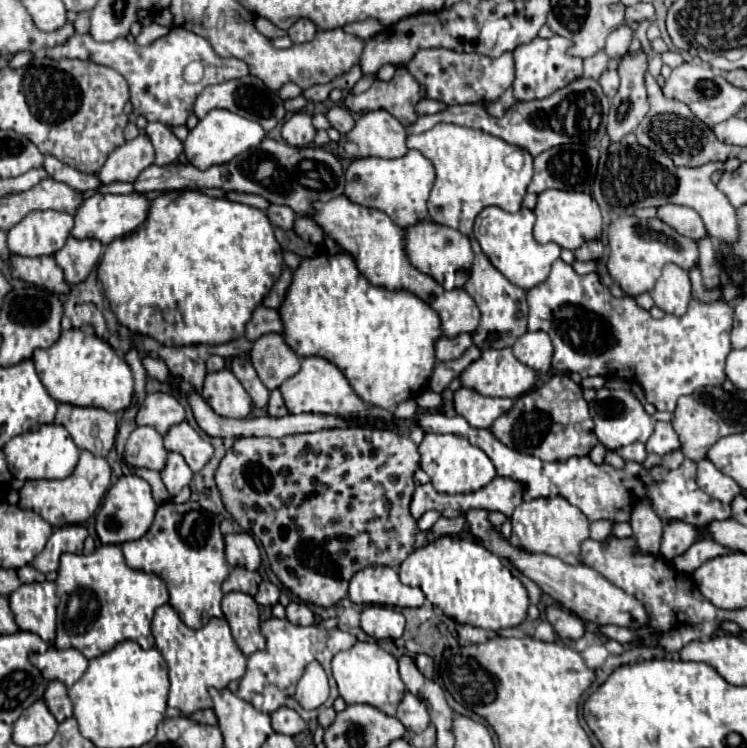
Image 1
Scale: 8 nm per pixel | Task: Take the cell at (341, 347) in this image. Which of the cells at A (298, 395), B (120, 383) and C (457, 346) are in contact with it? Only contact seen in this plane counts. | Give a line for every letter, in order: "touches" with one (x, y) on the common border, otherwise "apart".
A: touches (348, 382)
B: apart
C: touches (434, 347)

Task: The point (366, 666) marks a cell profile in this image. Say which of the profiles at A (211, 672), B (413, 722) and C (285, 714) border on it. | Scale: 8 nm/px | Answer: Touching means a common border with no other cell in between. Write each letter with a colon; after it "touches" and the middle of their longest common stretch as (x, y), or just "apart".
A: apart
B: touches (399, 703)
C: apart

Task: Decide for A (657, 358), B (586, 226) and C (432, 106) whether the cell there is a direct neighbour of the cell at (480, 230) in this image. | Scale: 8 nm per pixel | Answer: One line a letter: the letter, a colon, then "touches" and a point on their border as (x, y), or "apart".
A: touches (545, 278)
B: touches (536, 239)
C: apart

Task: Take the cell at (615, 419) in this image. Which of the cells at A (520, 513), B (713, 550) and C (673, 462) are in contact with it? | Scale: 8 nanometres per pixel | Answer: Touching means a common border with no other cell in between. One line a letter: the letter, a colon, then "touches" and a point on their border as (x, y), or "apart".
A: apart
B: apart
C: apart

